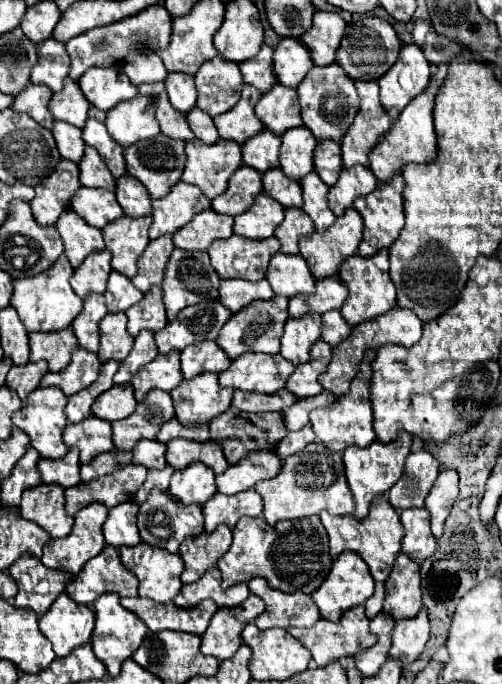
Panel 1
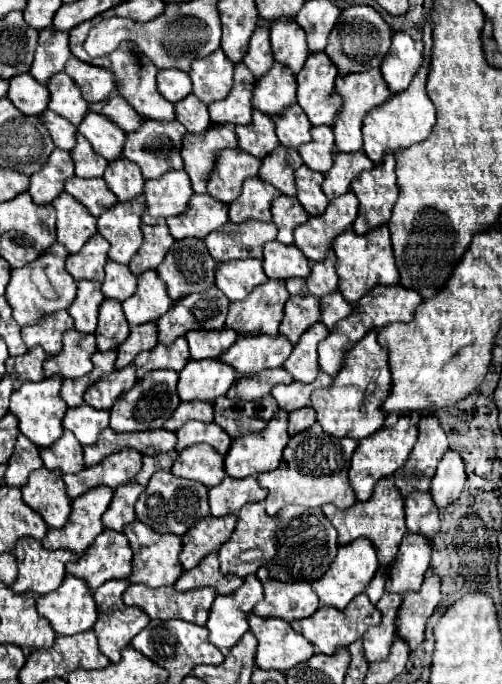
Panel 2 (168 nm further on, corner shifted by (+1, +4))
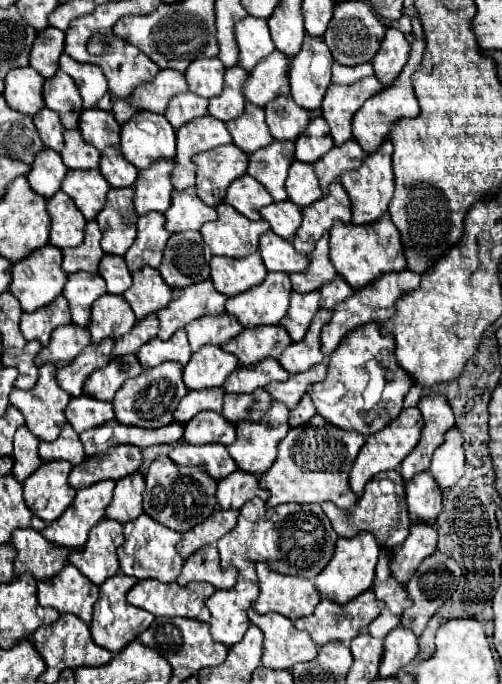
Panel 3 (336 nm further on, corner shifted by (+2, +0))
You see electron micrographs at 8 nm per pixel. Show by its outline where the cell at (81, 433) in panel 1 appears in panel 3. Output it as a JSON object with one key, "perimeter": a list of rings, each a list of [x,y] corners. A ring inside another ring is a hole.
{"perimeter":[[[90,396],[72,398],[66,408],[66,420],[74,426],[78,434],[102,426],[114,418],[114,410],[110,402],[100,402]]]}

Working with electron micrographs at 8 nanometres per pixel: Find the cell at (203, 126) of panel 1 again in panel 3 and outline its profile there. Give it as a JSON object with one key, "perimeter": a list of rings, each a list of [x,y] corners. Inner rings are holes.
{"perimeter":[[[184,92],[170,100],[164,116],[174,128],[180,128],[190,120],[202,118],[206,114],[208,114],[208,100],[202,100],[202,96],[194,96],[192,92]]]}

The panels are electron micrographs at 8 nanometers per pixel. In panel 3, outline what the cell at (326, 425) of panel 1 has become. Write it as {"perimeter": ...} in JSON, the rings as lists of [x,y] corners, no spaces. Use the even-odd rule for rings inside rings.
{"perimeter":[[[374,322],[346,334],[334,350],[334,356],[328,358],[326,380],[308,388],[308,396],[312,398],[318,414],[336,428],[358,432],[364,438],[380,432],[386,424],[398,418],[412,380],[402,372],[402,368],[398,368],[394,349],[394,338],[382,336]]]}

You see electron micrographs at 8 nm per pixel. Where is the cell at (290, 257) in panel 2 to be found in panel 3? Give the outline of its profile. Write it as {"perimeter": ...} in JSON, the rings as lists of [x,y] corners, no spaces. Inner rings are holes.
{"perimeter":[[[266,232],[260,240],[260,254],[268,272],[304,272],[308,268],[308,258],[298,254],[290,240],[282,240],[274,232]]]}

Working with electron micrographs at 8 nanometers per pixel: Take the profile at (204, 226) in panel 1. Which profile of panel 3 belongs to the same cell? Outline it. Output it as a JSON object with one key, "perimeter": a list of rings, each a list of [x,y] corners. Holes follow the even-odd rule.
{"perimeter":[[[194,188],[174,192],[172,206],[166,216],[168,232],[184,232],[184,230],[200,230],[202,224],[218,220],[218,214],[212,206],[204,204]]]}

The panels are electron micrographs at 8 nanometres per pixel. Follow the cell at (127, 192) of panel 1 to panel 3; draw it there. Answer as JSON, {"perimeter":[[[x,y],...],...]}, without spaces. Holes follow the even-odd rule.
{"perimeter":[[[106,148],[100,158],[100,174],[112,188],[130,188],[138,178],[138,168],[134,168],[118,148]]]}

